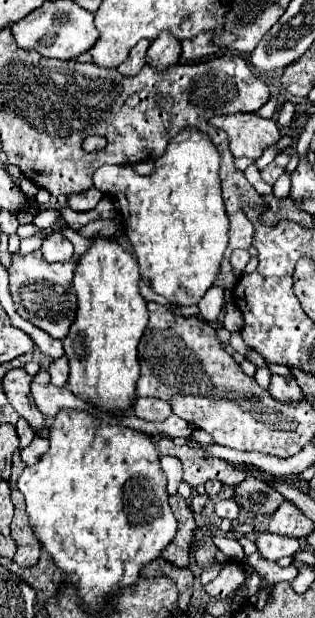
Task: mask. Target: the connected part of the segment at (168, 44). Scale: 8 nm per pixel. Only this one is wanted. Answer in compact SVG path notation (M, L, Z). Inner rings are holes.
M161 33L147 51L147 63L153 69L167 69L179 63L181 43L171 33Z

